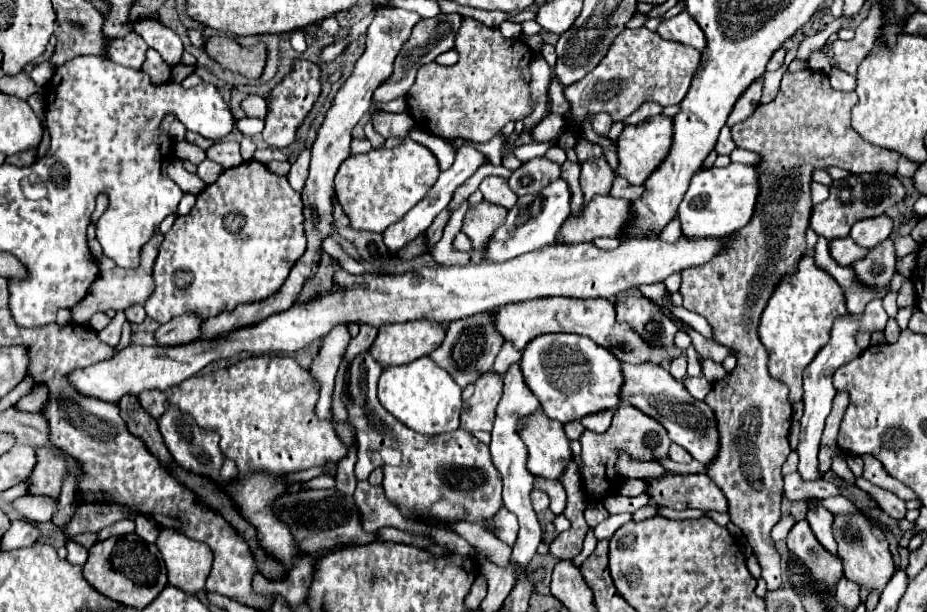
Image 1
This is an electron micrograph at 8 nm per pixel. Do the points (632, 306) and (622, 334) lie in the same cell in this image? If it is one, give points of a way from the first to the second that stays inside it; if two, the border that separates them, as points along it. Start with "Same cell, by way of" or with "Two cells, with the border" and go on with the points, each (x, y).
Two cells, with the border (614, 302), (616, 305), (616, 319), (620, 323), (628, 324), (648, 345), (666, 350), (676, 347)

